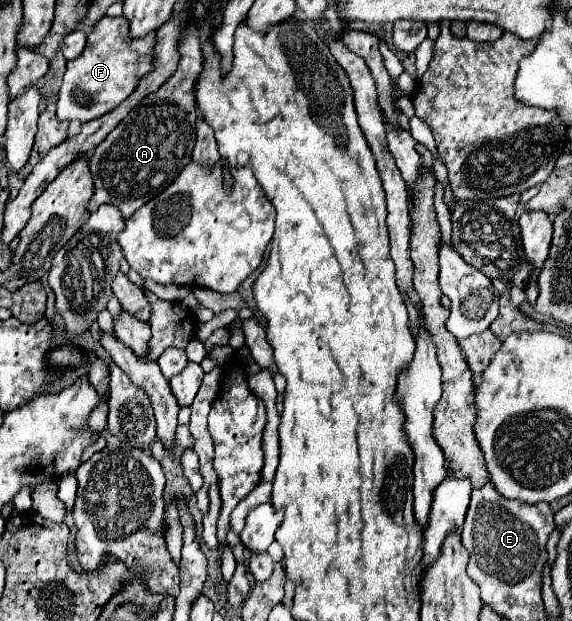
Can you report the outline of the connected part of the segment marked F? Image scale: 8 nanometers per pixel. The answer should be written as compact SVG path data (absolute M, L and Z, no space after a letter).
M104 16L100 22L96 22L92 32L88 34L84 52L78 58L66 62L64 82L58 94L58 118L90 122L114 110L138 88L140 80L152 70L154 44L156 32L142 36L142 40L134 40L124 16Z

